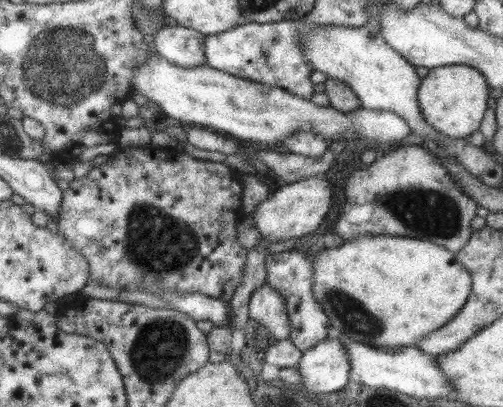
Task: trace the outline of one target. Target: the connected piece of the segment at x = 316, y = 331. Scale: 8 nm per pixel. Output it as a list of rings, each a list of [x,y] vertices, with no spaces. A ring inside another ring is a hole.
[[[290,249],[284,252],[268,254],[264,259],[264,264],[265,282],[276,292],[279,292],[282,300],[284,298],[283,302],[290,325],[288,336],[290,342],[298,350],[303,351],[324,340],[329,324],[326,315],[322,312],[320,305],[314,300],[313,294],[310,292],[313,258],[307,253]]]

